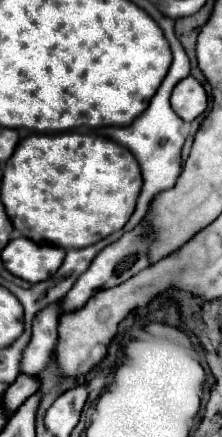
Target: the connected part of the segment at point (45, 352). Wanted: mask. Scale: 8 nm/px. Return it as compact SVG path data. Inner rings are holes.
M58 302L44 308L44 312L38 312L32 326L32 340L26 346L20 360L20 374L36 376L40 370L46 368L58 340L56 328L58 328Z

